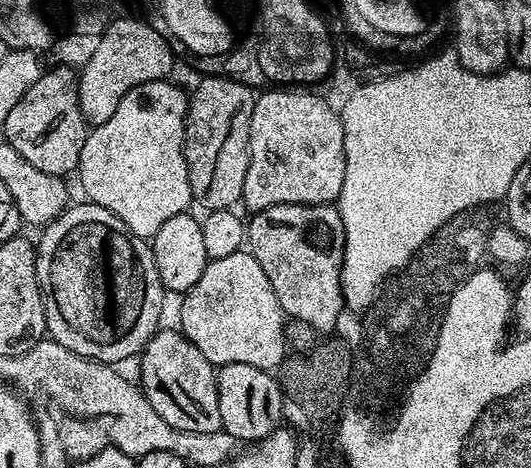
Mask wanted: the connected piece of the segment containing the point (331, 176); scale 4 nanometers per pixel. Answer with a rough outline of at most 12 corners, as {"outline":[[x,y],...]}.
{"outline":[[312,90],[256,96],[243,207],[339,201],[344,122]]}

